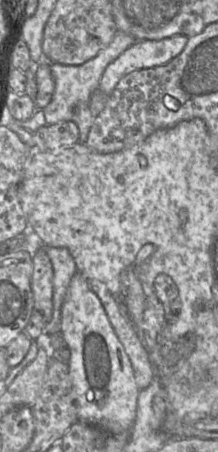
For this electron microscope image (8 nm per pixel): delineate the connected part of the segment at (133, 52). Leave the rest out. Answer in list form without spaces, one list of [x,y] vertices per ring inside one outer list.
[[[185,35],[136,41],[107,66],[98,88],[110,96],[122,77],[135,70],[168,63],[182,52],[187,41],[188,37]]]

